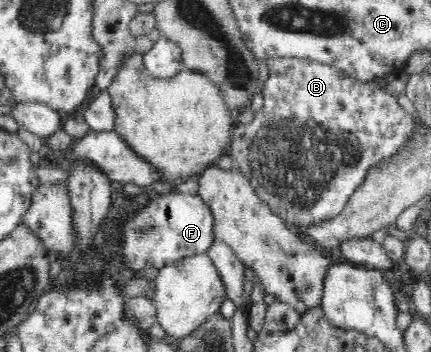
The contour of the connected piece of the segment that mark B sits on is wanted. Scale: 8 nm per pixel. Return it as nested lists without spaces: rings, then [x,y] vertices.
[[[274,57],[266,60],[268,79],[261,83],[264,107],[249,124],[233,128],[228,152],[237,169],[257,188],[258,196],[291,227],[316,226],[342,212],[368,170],[395,153],[409,135],[409,115],[377,81],[362,82],[311,58]]]

